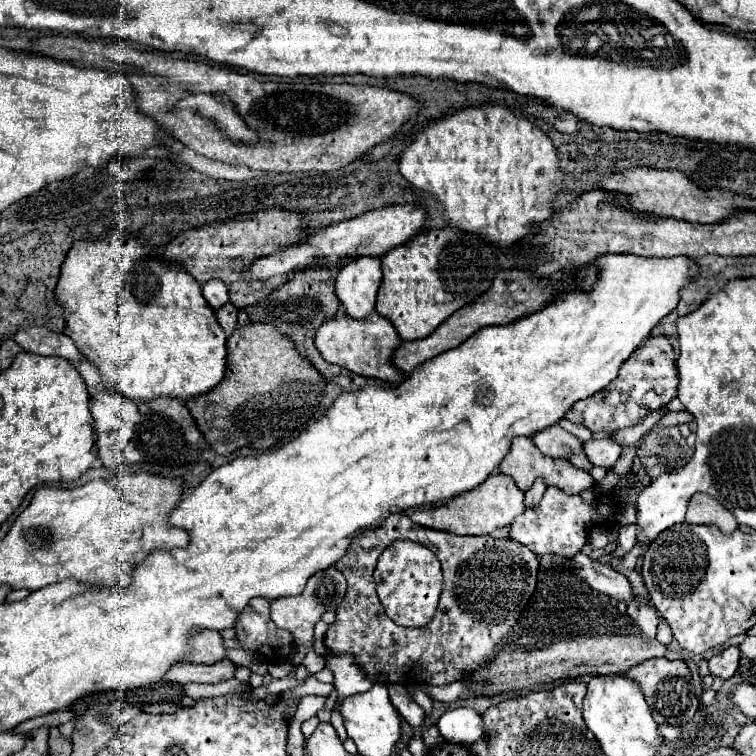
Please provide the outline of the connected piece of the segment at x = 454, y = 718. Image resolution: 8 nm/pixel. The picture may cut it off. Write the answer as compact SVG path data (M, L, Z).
M458 707L442 715L442 737L450 743L472 745L482 737L482 715L468 707Z

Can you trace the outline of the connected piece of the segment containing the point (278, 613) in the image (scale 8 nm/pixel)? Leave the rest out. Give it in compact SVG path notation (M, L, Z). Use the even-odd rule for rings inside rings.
M330 567L326 571L320 571L320 573L312 575L308 579L306 589L300 595L296 595L296 597L282 597L280 601L272 601L272 609L270 609L272 621L280 629L288 629L294 635L294 641L308 645L309 652L302 664L310 674L317 673L326 666L324 656L316 654L313 649L314 625L316 625L316 621L320 621L324 611L334 609L344 599L344 593L346 593L346 581L344 581L342 573L336 571L334 567Z

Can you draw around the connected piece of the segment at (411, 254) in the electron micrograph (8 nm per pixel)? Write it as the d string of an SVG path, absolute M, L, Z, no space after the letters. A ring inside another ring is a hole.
M432 229L410 237L404 245L392 247L380 257L382 261L382 283L378 289L376 313L386 317L398 331L404 341L428 337L442 321L446 321L462 305L476 301L492 283L498 269L494 249L484 243L480 237L460 233L458 229Z

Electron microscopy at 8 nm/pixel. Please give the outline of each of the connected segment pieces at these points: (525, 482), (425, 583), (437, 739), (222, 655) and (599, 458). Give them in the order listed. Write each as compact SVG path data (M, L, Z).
M516 437L516 441L512 441L512 449L510 449L508 457L504 457L504 461L500 463L500 471L504 475L512 477L516 481L518 489L522 489L522 491L528 491L534 485L536 479L542 479L546 485L554 485L568 495L580 495L582 491L594 487L594 479L592 479L590 473L576 469L566 459L546 457L544 453L540 453L540 449L534 445L534 441L530 437Z
M406 539L392 541L390 547L386 547L378 559L376 571L374 571L374 583L378 597L386 609L386 615L404 627L422 627L426 625L438 605L440 589L442 589L442 569L436 555L420 545Z
M438 727L424 729L424 731L422 731L422 739L424 739L424 743L426 743L426 747L428 747L428 749L438 747L438 745L442 745L442 743L444 743L444 739L438 735Z
M216 631L198 633L192 639L192 647L196 649L196 653L192 653L192 663L206 663L206 665L214 665L226 659L226 651L228 651L224 645L224 637Z
M612 439L586 441L584 451L586 451L586 457L590 459L590 463L600 465L604 469L612 469L614 463L618 461L618 457L622 455L622 447L618 443L614 443Z

